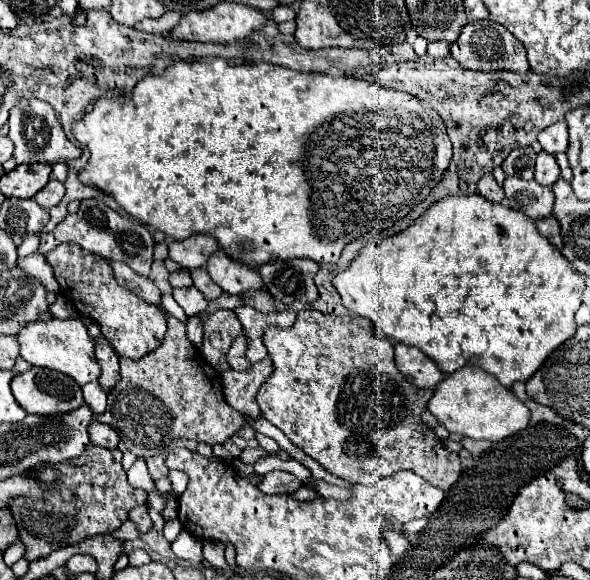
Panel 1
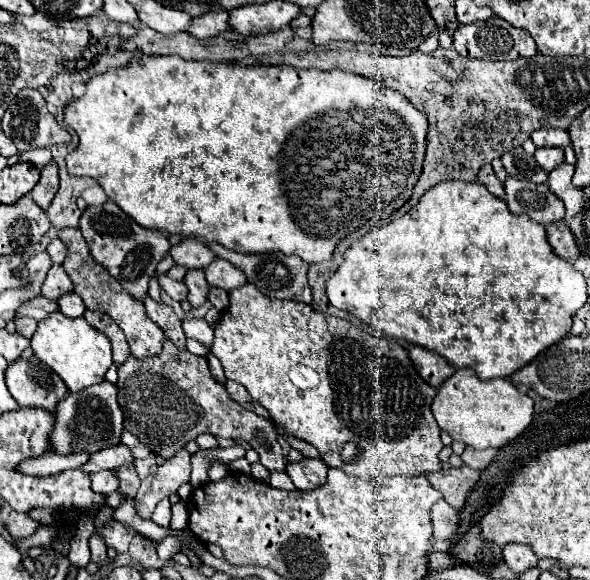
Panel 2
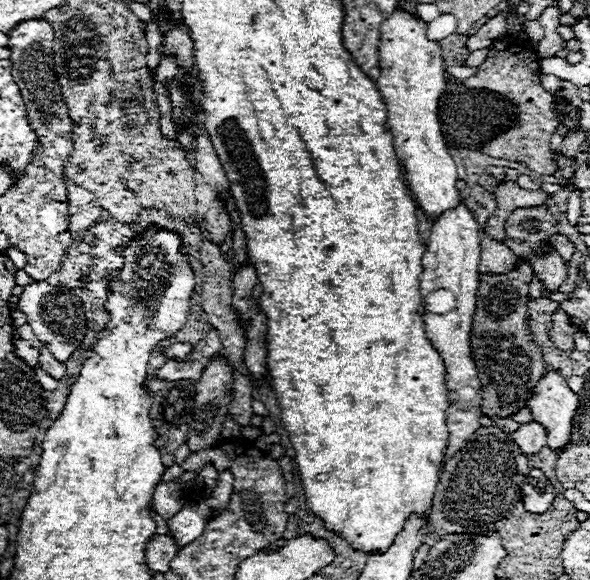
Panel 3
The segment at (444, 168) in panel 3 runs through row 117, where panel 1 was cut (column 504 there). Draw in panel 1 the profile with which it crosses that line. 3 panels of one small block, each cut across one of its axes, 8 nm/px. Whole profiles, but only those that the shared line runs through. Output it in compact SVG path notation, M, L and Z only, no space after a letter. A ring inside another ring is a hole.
M466 366L448 374L436 386L434 396L428 402L428 410L448 432L490 442L504 440L526 428L530 422L530 410L526 404L520 402L510 388L504 388L492 374L486 374L476 366Z

